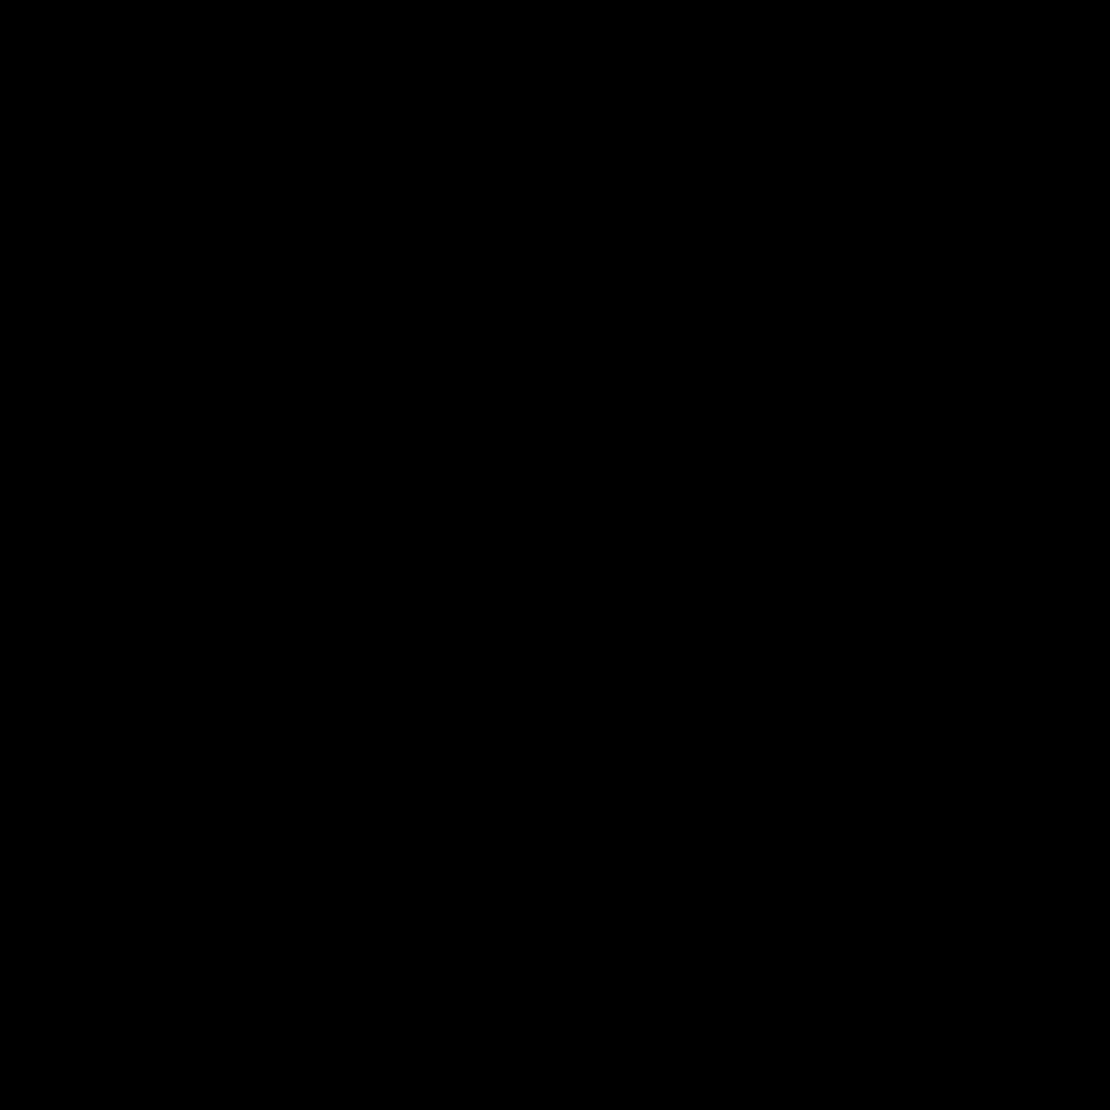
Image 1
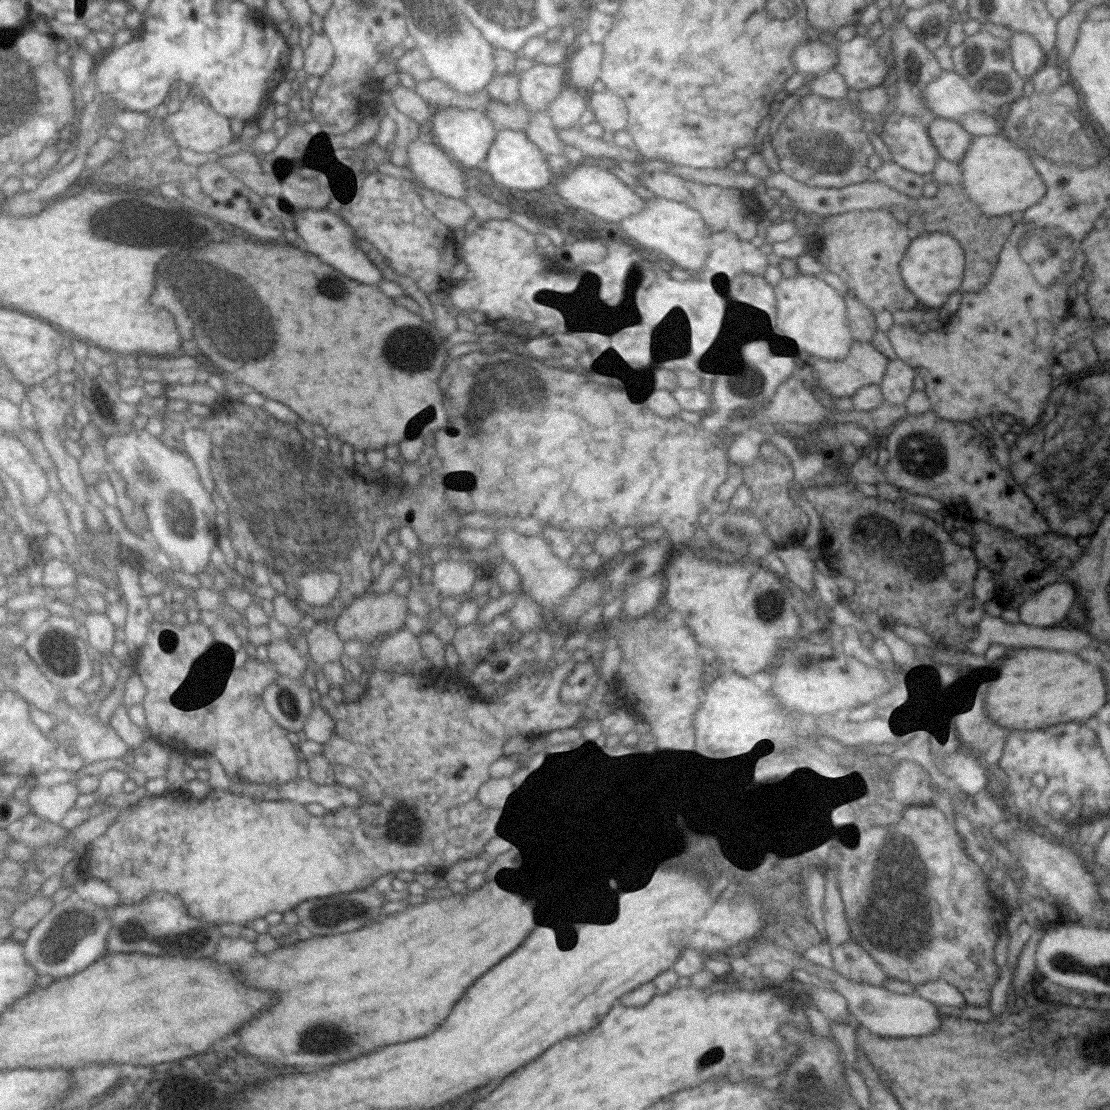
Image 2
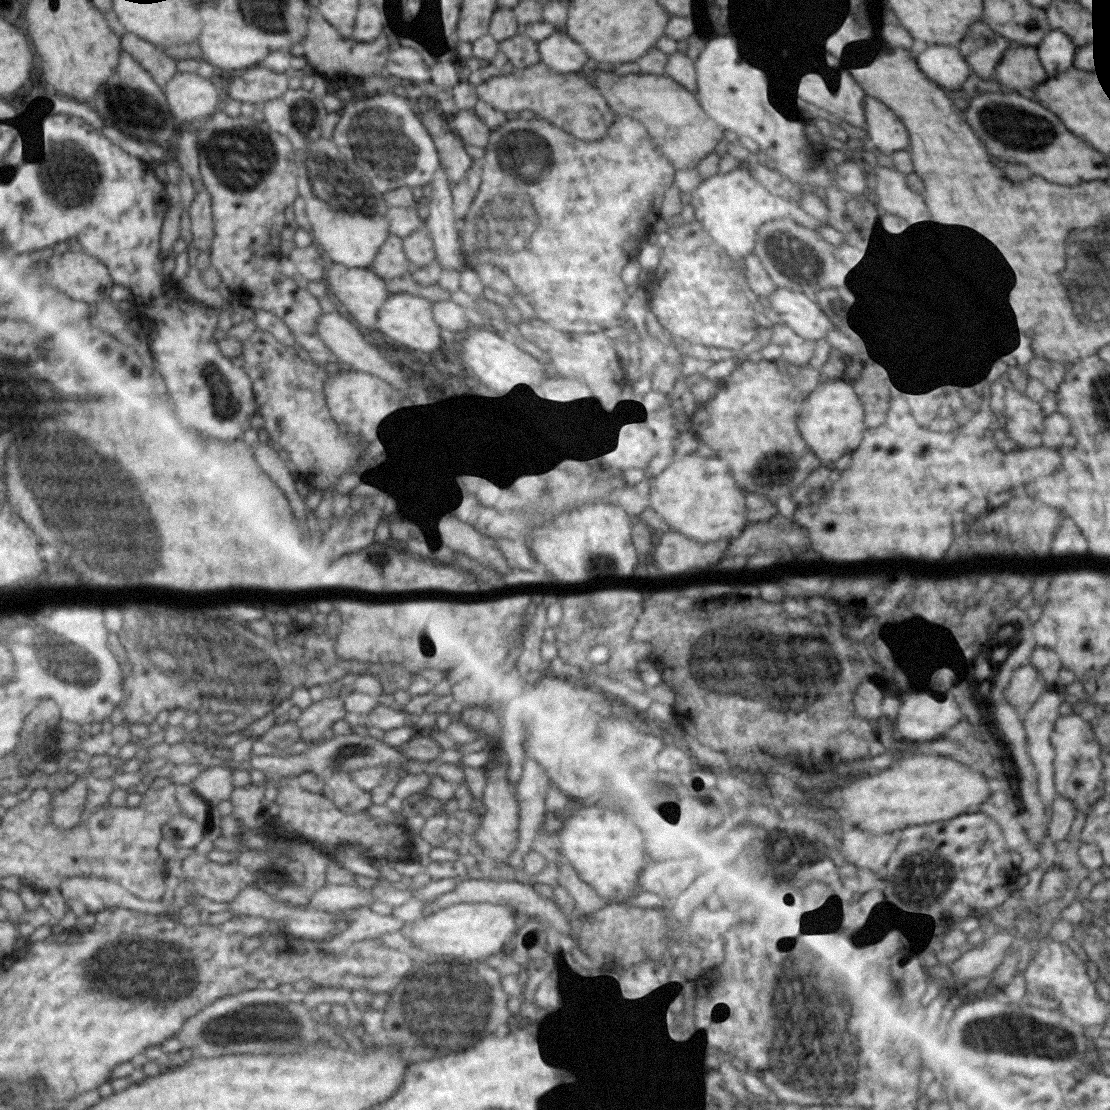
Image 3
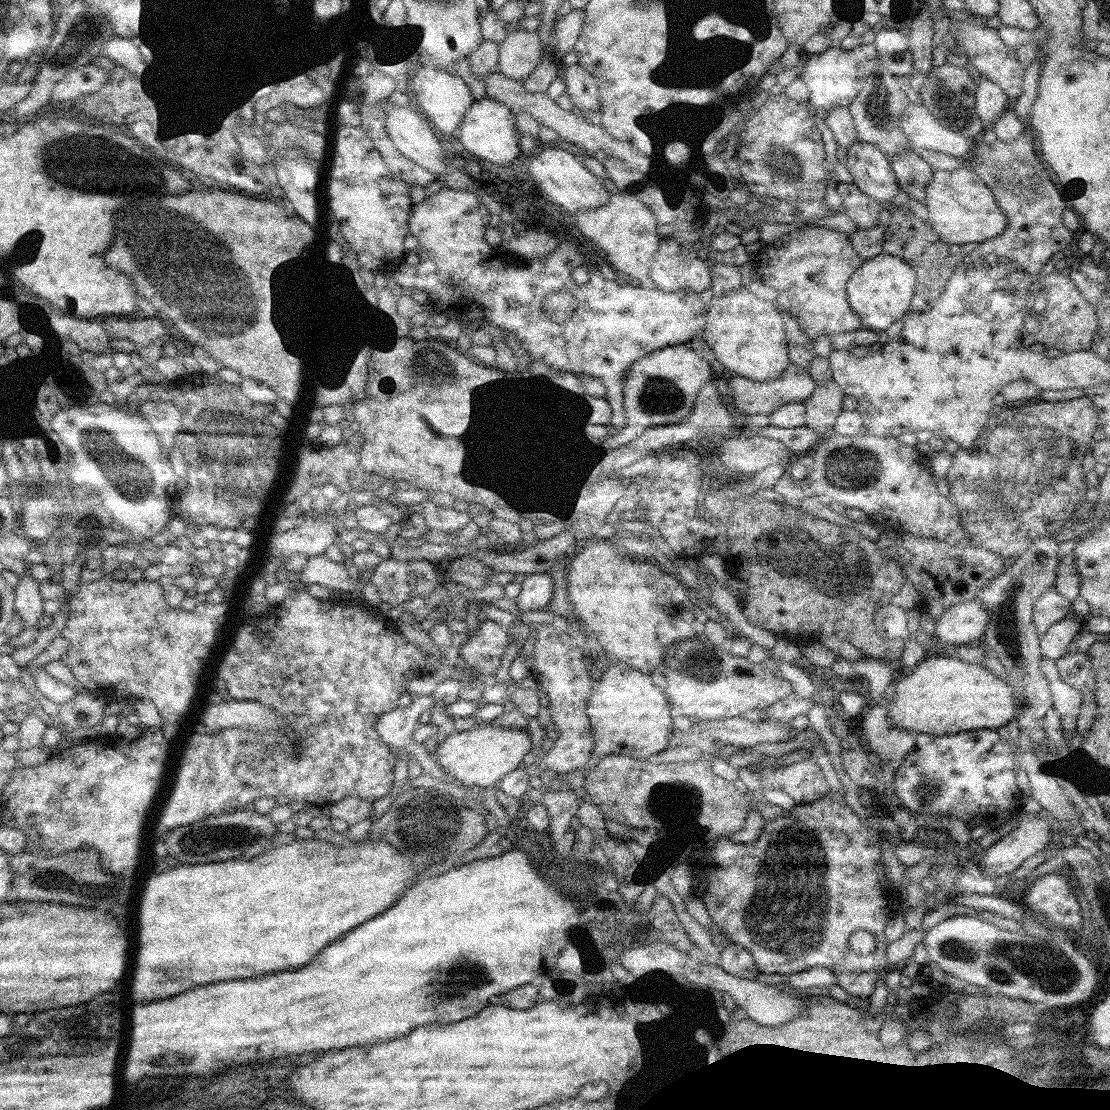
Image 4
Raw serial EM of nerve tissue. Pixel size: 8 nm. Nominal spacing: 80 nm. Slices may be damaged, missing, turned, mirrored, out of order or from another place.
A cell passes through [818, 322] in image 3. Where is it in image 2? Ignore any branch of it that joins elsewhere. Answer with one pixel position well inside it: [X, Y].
[907, 141]

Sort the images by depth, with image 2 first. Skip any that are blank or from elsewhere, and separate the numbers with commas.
2, 4, 3

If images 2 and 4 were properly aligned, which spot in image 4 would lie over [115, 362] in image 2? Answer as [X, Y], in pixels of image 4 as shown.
[78, 324]

